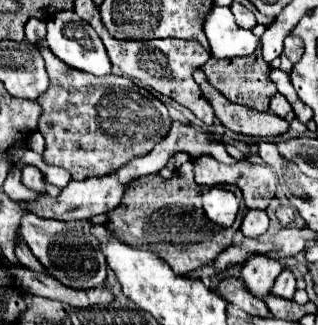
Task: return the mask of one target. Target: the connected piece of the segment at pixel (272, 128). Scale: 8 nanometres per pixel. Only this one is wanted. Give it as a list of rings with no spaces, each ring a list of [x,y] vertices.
[[[204,82],[200,88],[202,88],[206,100],[212,104],[216,118],[228,130],[244,134],[244,136],[258,136],[258,138],[276,138],[276,136],[284,136],[288,132],[288,122],[284,118],[234,104],[234,102],[226,100],[208,82]]]

